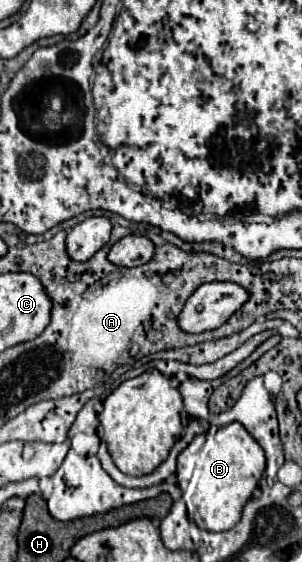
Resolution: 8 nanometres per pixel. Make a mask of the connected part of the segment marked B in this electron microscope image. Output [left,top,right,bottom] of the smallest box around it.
[178,422,266,532]

